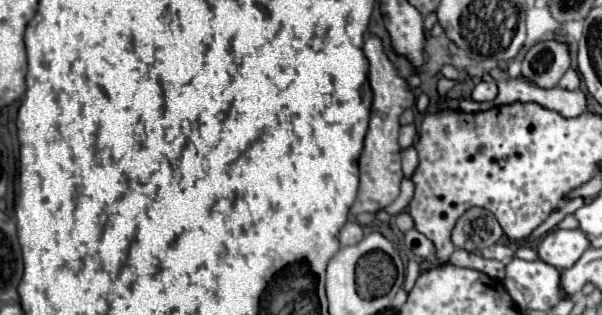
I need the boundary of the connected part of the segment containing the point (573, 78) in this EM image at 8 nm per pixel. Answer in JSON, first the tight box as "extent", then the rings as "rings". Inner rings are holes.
{"extent":[559,69,581,89],"rings":[[[567,69],[567,73],[559,81],[559,87],[563,89],[579,89],[579,85],[581,85],[581,79],[575,69]]]}

